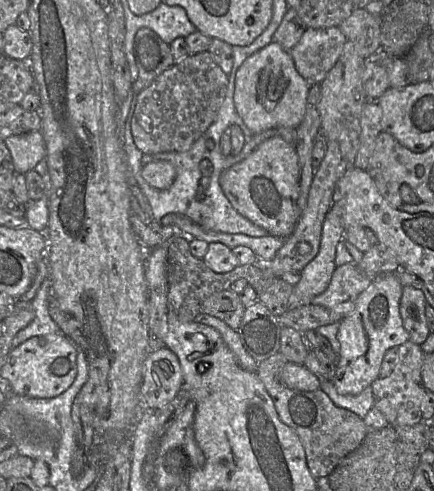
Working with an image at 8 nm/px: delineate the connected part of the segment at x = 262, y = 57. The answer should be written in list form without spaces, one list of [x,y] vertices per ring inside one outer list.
[[[277,41],[249,56],[235,77],[234,105],[251,134],[287,127],[296,129],[303,120],[310,84],[296,69],[290,50]]]

